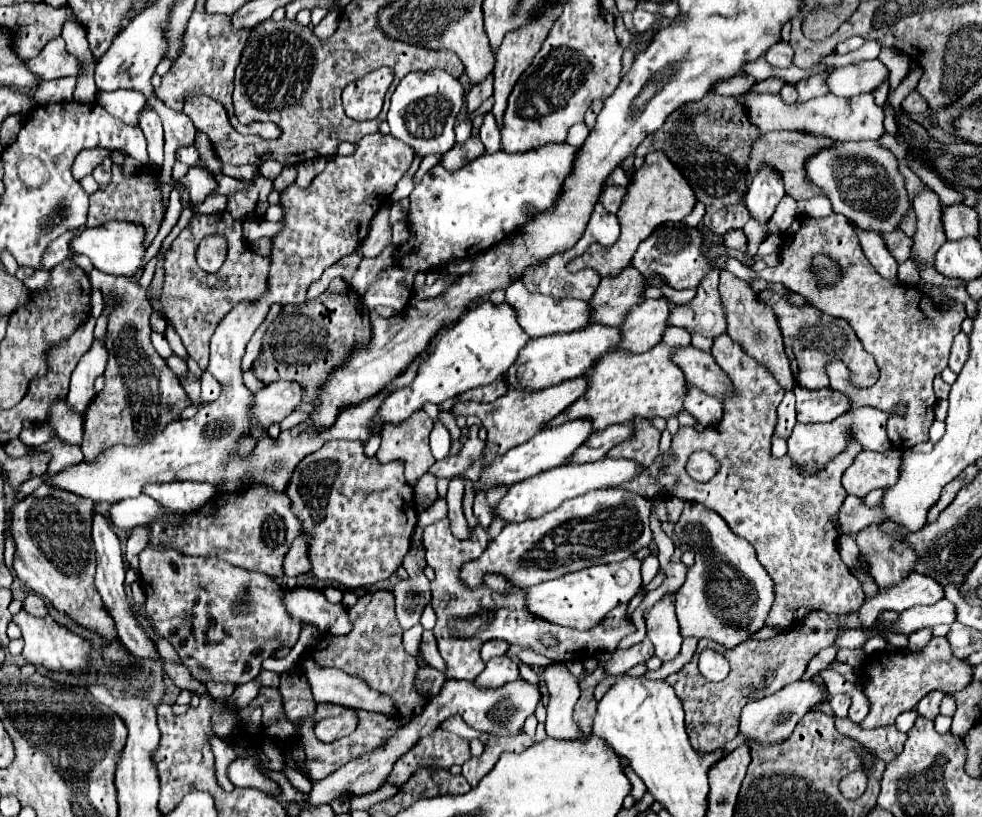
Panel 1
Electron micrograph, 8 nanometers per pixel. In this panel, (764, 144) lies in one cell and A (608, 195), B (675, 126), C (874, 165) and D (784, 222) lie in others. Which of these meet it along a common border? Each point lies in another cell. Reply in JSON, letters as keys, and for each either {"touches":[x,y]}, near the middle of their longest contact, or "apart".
{"A":"apart","B":{"touches":[749,158]},"C":{"touches":[806,168]},"D":{"touches":[791,196]}}

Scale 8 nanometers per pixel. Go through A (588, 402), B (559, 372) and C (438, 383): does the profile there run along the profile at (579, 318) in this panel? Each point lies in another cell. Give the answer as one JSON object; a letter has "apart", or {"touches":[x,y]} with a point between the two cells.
{"A":"apart","B":{"touches":[562,333]},"C":{"touches":[517,318]}}

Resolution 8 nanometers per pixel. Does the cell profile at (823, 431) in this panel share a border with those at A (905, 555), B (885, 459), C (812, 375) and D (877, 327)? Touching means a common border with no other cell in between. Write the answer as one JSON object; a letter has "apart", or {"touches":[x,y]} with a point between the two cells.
{"A":"apart","B":{"touches":[877,451]},"C":"apart","D":{"touches":[887,420]}}

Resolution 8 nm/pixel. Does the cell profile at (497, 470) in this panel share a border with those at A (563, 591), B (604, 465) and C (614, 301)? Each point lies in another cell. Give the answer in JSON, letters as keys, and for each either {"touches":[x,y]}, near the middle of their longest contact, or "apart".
{"A":"apart","B":{"touches":[539,473]},"C":"apart"}

